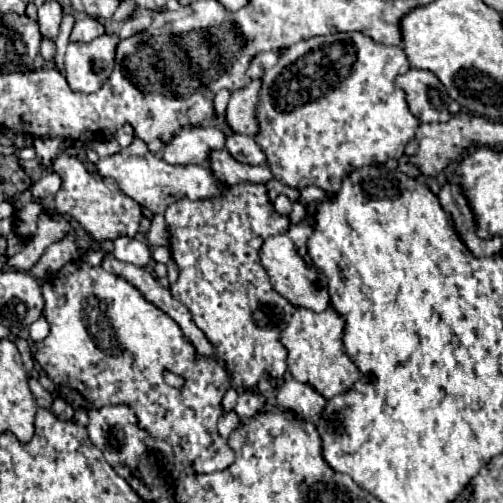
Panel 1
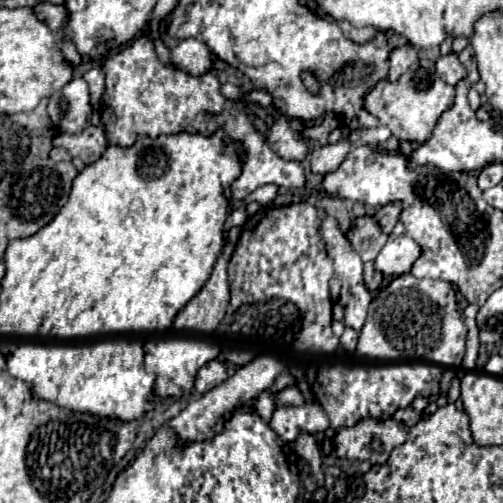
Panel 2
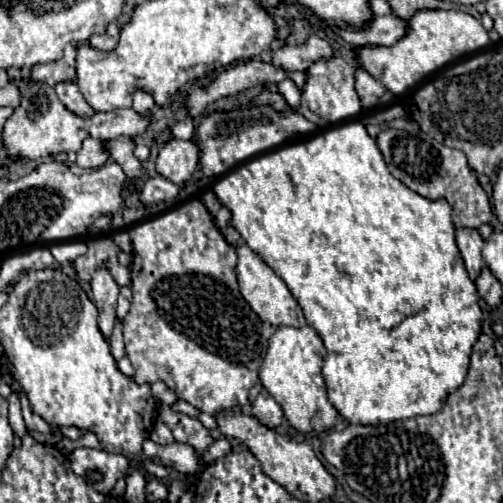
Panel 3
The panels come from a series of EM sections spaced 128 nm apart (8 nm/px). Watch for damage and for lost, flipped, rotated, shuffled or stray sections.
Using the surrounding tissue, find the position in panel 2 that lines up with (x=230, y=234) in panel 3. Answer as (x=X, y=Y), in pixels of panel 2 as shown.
(x=231, y=255)

